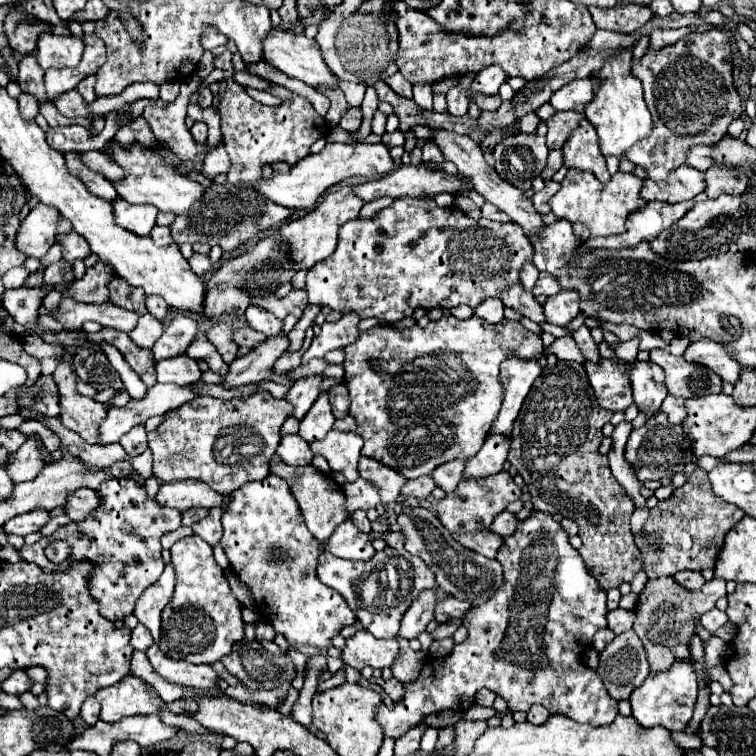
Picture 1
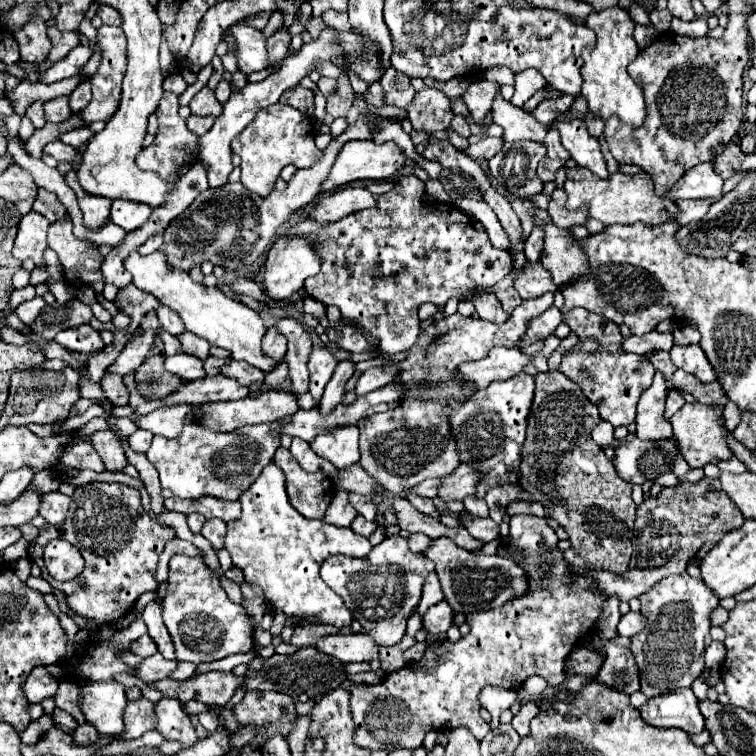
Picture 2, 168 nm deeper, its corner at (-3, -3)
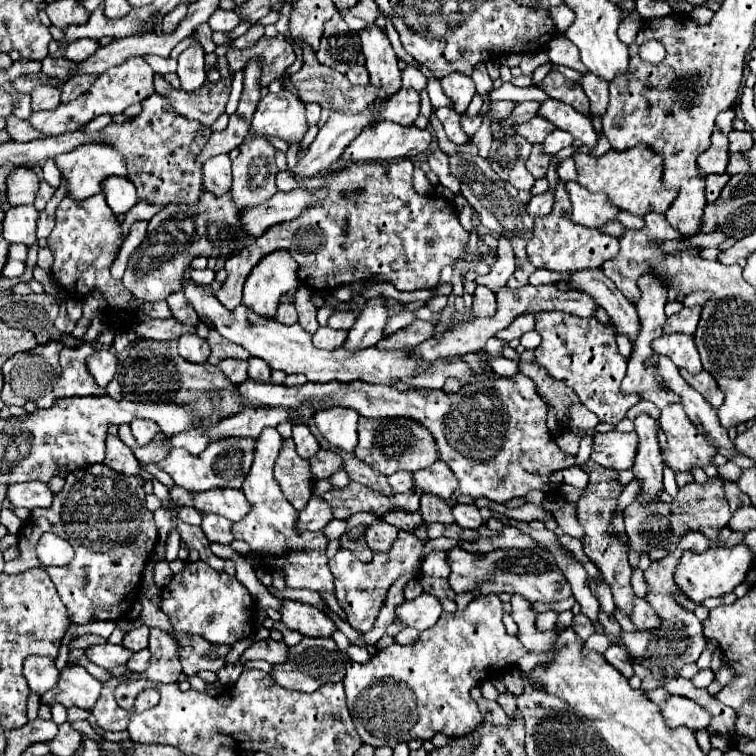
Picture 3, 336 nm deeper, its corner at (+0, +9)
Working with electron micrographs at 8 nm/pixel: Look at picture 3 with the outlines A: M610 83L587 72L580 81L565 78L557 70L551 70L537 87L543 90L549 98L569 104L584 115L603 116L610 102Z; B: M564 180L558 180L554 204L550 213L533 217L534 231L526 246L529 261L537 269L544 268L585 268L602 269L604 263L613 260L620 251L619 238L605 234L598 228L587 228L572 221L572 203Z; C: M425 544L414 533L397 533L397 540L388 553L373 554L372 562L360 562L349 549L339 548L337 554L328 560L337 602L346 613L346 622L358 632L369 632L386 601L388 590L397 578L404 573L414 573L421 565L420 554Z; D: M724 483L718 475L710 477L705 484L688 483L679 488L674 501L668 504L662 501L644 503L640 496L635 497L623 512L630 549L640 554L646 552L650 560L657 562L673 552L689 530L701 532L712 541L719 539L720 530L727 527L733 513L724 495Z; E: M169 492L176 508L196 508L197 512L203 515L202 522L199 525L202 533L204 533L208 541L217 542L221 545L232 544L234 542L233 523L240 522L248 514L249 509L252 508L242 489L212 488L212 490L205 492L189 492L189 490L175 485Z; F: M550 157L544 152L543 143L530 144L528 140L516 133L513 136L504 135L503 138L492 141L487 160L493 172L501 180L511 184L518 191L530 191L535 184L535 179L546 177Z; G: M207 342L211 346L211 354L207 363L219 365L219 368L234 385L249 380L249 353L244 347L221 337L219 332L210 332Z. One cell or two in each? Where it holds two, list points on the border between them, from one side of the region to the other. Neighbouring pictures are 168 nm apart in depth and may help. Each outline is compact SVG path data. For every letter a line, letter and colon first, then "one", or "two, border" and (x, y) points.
A: two, border (580, 81), (579, 85), (588, 99), (589, 112), (591, 114)
B: one
C: one
D: one
E: two, border (202, 514), (215, 513), (232, 523)
F: two, border (533, 145), (524, 164), (534, 179)
G: two, border (248, 359), (225, 357), (219, 364)

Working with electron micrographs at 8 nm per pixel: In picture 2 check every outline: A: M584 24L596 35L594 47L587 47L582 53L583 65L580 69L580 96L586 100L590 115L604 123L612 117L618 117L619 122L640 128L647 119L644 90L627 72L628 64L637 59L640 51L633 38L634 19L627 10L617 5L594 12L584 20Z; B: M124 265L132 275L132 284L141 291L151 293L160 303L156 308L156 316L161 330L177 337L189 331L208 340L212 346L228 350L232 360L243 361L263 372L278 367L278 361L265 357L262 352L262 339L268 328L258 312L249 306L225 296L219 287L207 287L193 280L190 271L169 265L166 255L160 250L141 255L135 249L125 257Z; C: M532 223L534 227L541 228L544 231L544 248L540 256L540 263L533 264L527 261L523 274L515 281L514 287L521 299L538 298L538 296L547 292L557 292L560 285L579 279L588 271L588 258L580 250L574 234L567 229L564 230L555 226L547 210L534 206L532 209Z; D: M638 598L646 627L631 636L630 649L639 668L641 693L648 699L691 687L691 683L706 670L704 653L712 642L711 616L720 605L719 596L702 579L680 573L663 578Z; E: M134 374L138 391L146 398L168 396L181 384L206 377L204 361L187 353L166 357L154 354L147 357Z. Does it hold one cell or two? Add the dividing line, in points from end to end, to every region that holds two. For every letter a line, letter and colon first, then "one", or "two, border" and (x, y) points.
A: one
B: two, border (160, 305), (163, 304), (170, 307), (182, 321), (186, 330)
C: two, border (540, 262), (550, 273), (552, 281), (558, 289)
D: one
E: two, border (165, 357), (163, 367), (184, 382)

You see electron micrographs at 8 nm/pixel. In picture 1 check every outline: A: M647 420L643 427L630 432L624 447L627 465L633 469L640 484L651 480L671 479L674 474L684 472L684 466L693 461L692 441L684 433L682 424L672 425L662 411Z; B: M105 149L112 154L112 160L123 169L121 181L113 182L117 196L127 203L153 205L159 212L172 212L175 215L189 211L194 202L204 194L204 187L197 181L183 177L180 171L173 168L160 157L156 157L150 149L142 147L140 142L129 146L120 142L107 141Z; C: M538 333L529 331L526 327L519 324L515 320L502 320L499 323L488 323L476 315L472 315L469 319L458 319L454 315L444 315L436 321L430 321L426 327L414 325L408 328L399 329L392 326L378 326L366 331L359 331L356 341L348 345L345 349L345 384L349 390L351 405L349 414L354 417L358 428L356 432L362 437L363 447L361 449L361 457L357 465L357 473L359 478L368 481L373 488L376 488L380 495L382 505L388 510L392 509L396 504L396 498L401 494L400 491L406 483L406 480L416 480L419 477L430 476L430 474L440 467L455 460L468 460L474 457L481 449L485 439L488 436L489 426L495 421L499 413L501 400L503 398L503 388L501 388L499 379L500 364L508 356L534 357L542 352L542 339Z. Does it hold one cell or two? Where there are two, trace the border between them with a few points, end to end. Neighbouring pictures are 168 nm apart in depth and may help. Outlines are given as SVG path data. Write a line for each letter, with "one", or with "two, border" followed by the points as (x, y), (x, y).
A: one
B: one
C: two, border (361, 456), (369, 456), (389, 468), (393, 468), (405, 480)

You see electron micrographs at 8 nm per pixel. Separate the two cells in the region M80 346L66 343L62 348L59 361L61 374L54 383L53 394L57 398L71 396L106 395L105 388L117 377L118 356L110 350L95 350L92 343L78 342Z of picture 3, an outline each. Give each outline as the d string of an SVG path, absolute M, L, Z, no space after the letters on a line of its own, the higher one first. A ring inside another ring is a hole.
M81 341L76 344L80 346L70 346L66 343L61 350L61 374L54 383L53 394L57 398L106 395L105 389L97 386L86 368L86 358L96 352L93 344Z
M97 350L95 354L86 358L86 368L92 375L97 386L106 388L117 377L118 356L110 350Z

